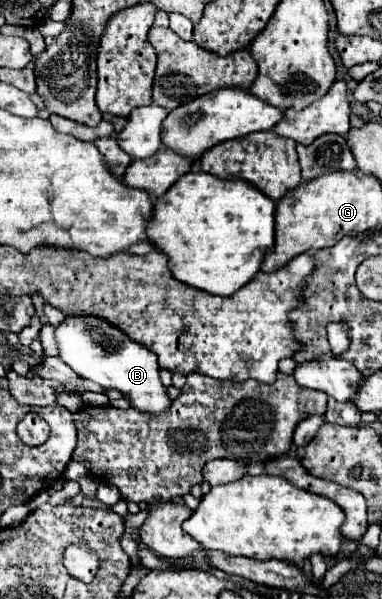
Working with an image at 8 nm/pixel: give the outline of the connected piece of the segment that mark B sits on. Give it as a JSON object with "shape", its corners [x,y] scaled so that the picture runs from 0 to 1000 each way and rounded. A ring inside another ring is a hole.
{"shape":[[[173,529],[173,536],[147,546],[147,569],[157,579],[157,599],[183,609],[194,623],[267,646],[314,653],[351,683],[408,696],[435,689],[450,676],[414,626],[408,593],[382,579],[346,573],[309,546],[257,529]]]}

